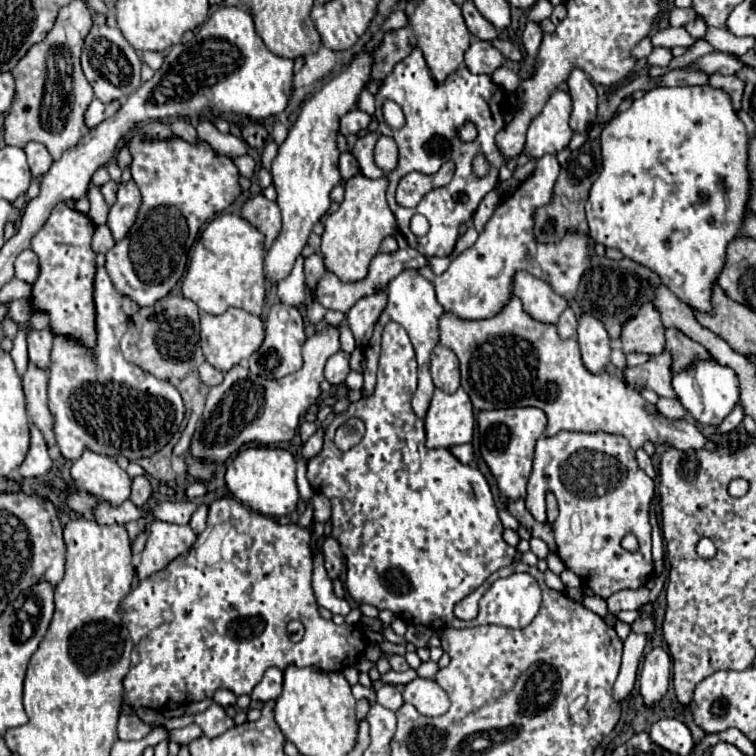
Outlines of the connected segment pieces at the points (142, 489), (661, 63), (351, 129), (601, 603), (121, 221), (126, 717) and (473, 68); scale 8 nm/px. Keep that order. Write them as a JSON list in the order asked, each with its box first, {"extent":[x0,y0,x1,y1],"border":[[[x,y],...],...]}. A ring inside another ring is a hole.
[{"extent":[129,475,153,507],"border":[[[145,475],[135,477],[133,483],[131,483],[131,497],[129,497],[129,499],[131,499],[137,507],[143,507],[151,495],[153,495],[151,481],[149,481]]]},{"extent":[647,47,671,67],"border":[[[655,47],[653,51],[651,51],[651,55],[647,57],[647,63],[651,65],[651,67],[667,67],[669,65],[669,61],[671,61],[671,51],[669,49],[663,49],[663,47]]]},{"extent":[341,109,371,135],"border":[[[353,109],[347,115],[341,117],[341,133],[349,135],[349,133],[361,133],[367,129],[367,125],[371,123],[371,115],[361,111],[361,109]]]},{"extent":[582,595,608,618],"border":[[[585,595],[582,603],[588,610],[598,614],[602,618],[605,618],[608,613],[607,603],[600,597]]]},{"extent":[107,181,141,241],"border":[[[133,181],[119,185],[117,199],[111,205],[109,217],[107,217],[107,227],[111,229],[115,241],[123,239],[125,233],[129,231],[129,227],[133,225],[135,213],[139,209],[139,201],[141,201],[141,195],[139,195],[139,189]]]},{"extent":[117,713,151,741],"border":[[[121,713],[117,731],[119,731],[119,739],[133,741],[133,739],[143,739],[147,733],[151,733],[151,727],[145,725],[135,713]]]},{"extent":[465,41,505,75],"border":[[[473,41],[471,47],[465,51],[465,65],[471,73],[485,73],[491,75],[497,67],[501,67],[505,57],[487,41]]]}]

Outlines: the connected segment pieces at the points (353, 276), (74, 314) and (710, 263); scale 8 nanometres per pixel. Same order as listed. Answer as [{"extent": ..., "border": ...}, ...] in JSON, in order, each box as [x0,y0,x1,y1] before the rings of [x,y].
[{"extent":[321,173,397,281],"border":[[[361,173],[345,181],[345,199],[335,213],[325,219],[321,253],[325,267],[341,281],[359,281],[367,275],[371,259],[379,253],[381,241],[397,233],[397,221],[385,199],[387,177],[367,179]]]},{"extent":[31,203,95,347],"border":[[[57,203],[45,225],[31,241],[31,249],[39,257],[39,277],[33,283],[31,305],[33,309],[47,311],[51,317],[53,333],[69,335],[87,347],[95,345],[95,303],[93,303],[93,277],[95,253],[91,251],[91,235],[95,225],[91,219],[65,203]]]},{"extent":[585,85,751,313],"border":[[[699,85],[699,87],[655,87],[647,91],[641,99],[633,101],[631,107],[617,117],[613,117],[601,133],[601,155],[603,155],[603,169],[599,173],[599,179],[593,183],[589,201],[585,205],[587,209],[587,221],[589,221],[589,233],[595,243],[601,243],[605,247],[619,249],[625,257],[631,261],[637,261],[639,265],[645,265],[653,269],[659,277],[661,283],[685,305],[691,309],[701,309],[701,313],[709,313],[711,305],[711,295],[713,295],[713,285],[717,285],[717,277],[721,275],[721,269],[725,267],[725,245],[733,241],[741,225],[747,217],[749,211],[749,189],[751,189],[751,173],[749,173],[749,159],[747,159],[747,149],[749,149],[749,137],[743,121],[737,117],[729,93],[723,89],[713,89],[711,85]]]}]

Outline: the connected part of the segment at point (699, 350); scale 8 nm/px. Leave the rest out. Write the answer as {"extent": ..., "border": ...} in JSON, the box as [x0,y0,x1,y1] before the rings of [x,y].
{"extent":[665,327,711,371],"border":[[[669,327],[665,329],[665,351],[673,353],[673,371],[681,371],[695,363],[697,359],[709,359],[711,355],[707,353],[705,347],[697,345],[697,341],[685,337],[685,333]]]}

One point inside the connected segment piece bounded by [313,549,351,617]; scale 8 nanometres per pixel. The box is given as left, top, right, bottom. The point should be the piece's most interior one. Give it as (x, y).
(322, 585)

